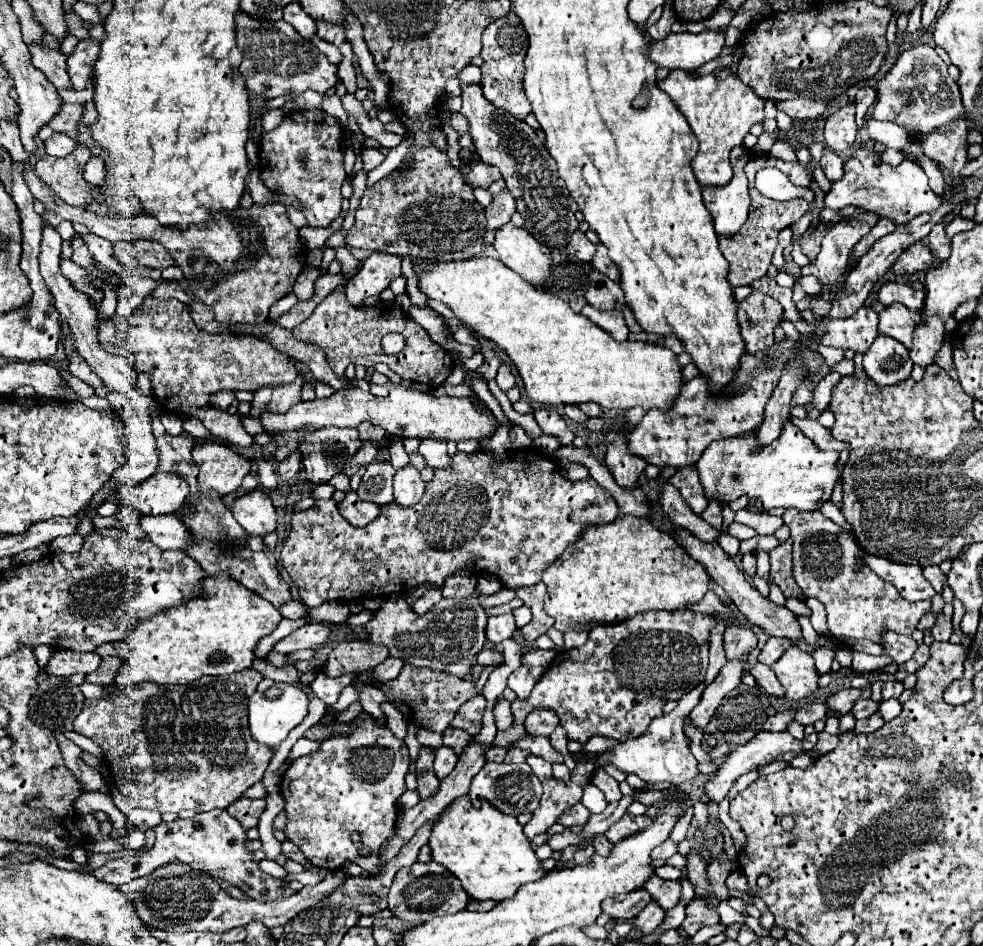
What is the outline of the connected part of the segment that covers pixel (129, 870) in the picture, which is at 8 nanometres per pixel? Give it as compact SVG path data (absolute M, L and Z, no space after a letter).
M211 810L211 812L201 812L195 818L189 820L175 820L175 822L161 822L155 828L155 846L141 854L135 866L129 866L129 862L125 864L125 858L121 860L109 860L107 864L103 864L101 868L97 868L93 872L93 876L101 882L111 882L111 884L127 884L135 878L147 876L151 874L155 868L165 866L173 860L179 860L183 864L189 864L193 870L199 872L207 872L215 878L221 878L225 882L229 882L231 886L239 888L243 894L247 894L253 900L261 900L261 902L273 902L277 898L283 896L283 882L265 874L253 852L247 848L247 836L245 830L241 828L241 824L227 814L227 810Z

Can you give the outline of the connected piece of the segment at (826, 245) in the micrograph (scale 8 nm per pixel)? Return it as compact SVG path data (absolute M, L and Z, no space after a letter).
M863 212L853 220L835 222L823 238L821 252L817 258L801 268L801 274L813 274L823 284L841 284L849 274L849 264L845 266L845 256L849 258L851 248L877 224L879 216L875 212Z

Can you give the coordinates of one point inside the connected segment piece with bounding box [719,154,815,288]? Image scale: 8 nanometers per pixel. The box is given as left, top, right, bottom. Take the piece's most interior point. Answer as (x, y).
(749, 252)

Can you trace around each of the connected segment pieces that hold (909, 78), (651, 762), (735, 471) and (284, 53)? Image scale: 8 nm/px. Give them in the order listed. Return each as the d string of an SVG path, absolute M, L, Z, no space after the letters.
M917 44L905 50L895 66L877 84L879 102L873 108L875 120L889 120L903 126L909 134L929 134L933 128L963 116L961 92L955 80L947 74L947 64L931 46Z
M705 684L695 686L691 692L683 694L677 702L677 708L669 714L659 716L657 720L653 720L645 732L645 736L639 736L635 740L627 740L617 744L615 748L607 750L601 754L601 766L605 764L613 764L615 768L619 768L625 774L635 774L645 782L671 782L671 784L681 784L687 780L693 780L699 772L697 772L697 760L693 758L685 732L683 732L683 722L689 716L689 712L693 710L693 706L697 706L697 700L701 700L701 692L705 690Z
M787 422L779 440L771 446L755 452L755 432L743 434L729 440L713 442L695 464L699 480L709 500L729 504L739 496L747 494L763 502L765 510L771 508L797 508L797 510L819 510L819 506L831 500L835 484L841 480L843 466L839 464L837 452L821 452L795 424Z
M237 14L237 42L243 52L241 74L247 78L249 92L265 98L301 94L305 90L315 90L319 94L329 92L337 86L337 66L327 60L309 40L305 40L287 22L265 22L253 20L247 14Z

